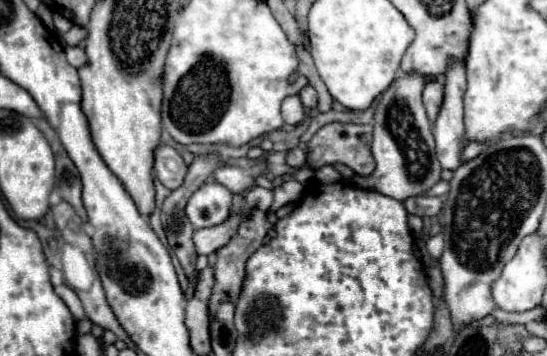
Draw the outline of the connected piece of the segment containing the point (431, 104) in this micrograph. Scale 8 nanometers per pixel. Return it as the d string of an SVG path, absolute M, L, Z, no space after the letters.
M437 81L427 83L427 87L423 91L423 103L427 109L427 117L433 123L441 109L441 103L443 103L443 83L437 83Z

